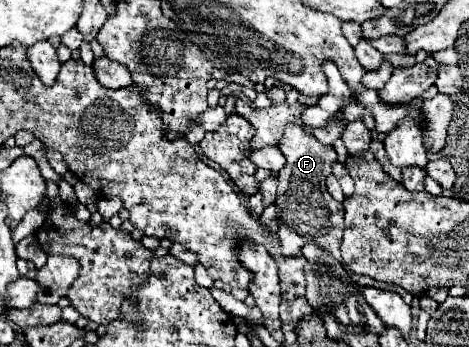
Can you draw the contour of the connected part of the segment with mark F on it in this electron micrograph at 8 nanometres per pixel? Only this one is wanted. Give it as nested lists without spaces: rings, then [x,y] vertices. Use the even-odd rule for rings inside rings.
[[[300,125],[286,127],[278,149],[286,157],[286,165],[282,173],[278,173],[278,197],[276,197],[276,211],[278,211],[278,237],[282,255],[296,257],[302,255],[302,247],[310,241],[316,245],[332,245],[332,241],[342,241],[344,233],[344,217],[342,217],[342,203],[334,201],[332,197],[324,197],[326,193],[326,177],[336,161],[336,151],[332,147],[322,145],[316,137],[304,133]]]

